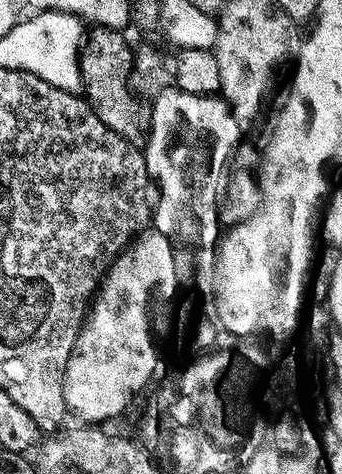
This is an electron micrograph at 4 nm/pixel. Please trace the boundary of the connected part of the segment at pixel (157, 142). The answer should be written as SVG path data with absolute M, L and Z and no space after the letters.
M171 87L155 98L156 110L150 113L150 132L146 137L148 170L156 182L158 200L154 227L177 246L189 245L192 251L215 250L222 240L222 190L226 184L225 166L242 144L242 130L223 96L199 97Z

